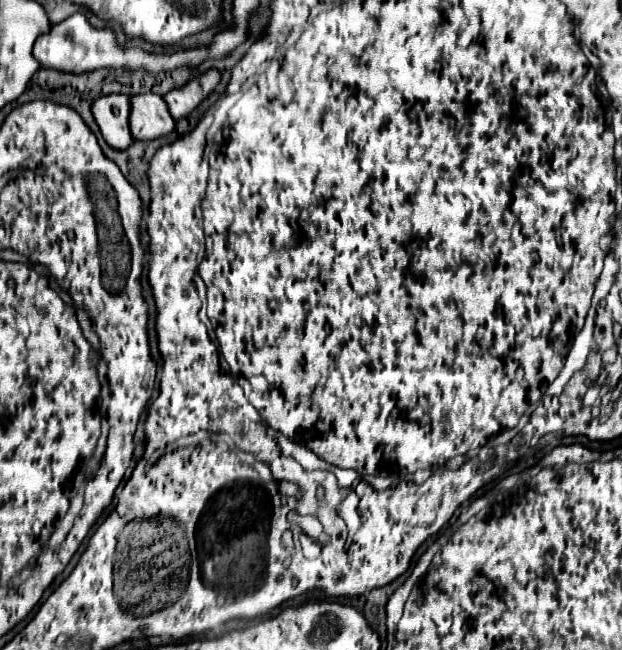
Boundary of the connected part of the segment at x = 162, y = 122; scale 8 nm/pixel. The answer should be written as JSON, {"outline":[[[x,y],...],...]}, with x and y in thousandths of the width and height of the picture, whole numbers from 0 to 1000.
{"outline":[[[227,145],[211,151],[211,206],[217,215],[249,215],[281,200],[281,185],[268,157],[252,145]]]}

